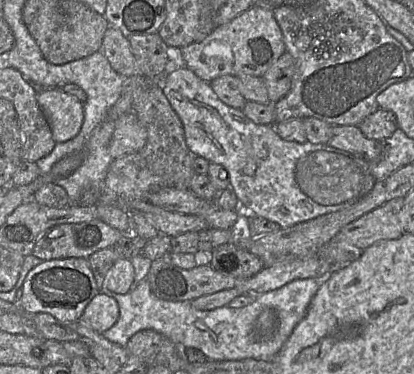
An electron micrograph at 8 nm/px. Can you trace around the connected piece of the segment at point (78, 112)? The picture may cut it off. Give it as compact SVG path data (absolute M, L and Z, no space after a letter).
M58 87L37 92L37 101L56 143L68 141L79 133L84 120L84 103Z

